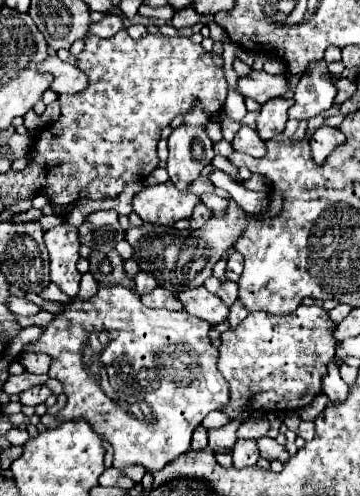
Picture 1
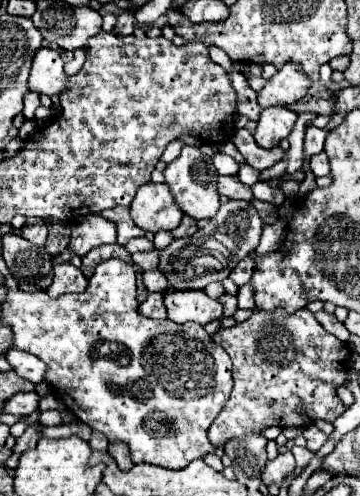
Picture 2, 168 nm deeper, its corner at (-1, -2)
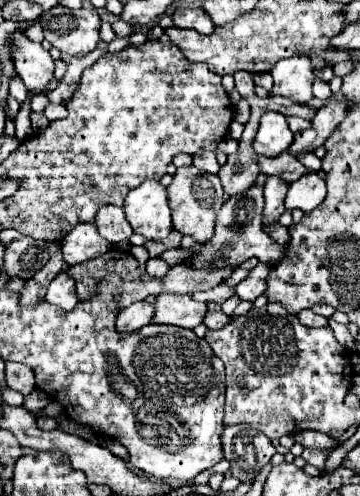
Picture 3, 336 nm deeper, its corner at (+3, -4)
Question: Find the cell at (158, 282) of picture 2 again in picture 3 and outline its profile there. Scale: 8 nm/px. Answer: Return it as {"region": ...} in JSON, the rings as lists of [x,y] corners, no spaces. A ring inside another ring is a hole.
{"region":[[[150,258],[148,264],[146,264],[146,272],[148,272],[150,276],[156,276],[156,278],[166,276],[168,268],[170,268],[170,266],[168,266],[164,260],[160,260],[160,258]]]}

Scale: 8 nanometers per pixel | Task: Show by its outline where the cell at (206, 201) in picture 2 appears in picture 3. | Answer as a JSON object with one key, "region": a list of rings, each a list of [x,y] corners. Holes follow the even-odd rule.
{"region":[[[182,166],[172,176],[172,184],[168,190],[168,202],[172,208],[174,228],[182,234],[190,234],[196,242],[204,244],[214,234],[214,216],[218,208],[224,204],[222,200],[222,184],[216,174],[202,174],[196,166]]]}

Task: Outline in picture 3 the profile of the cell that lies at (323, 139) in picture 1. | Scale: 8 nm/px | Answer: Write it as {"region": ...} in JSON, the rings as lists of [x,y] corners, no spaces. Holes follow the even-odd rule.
{"region":[[[318,172],[304,174],[300,180],[290,184],[290,192],[286,194],[286,208],[300,208],[304,212],[314,210],[326,198],[326,182]]]}

